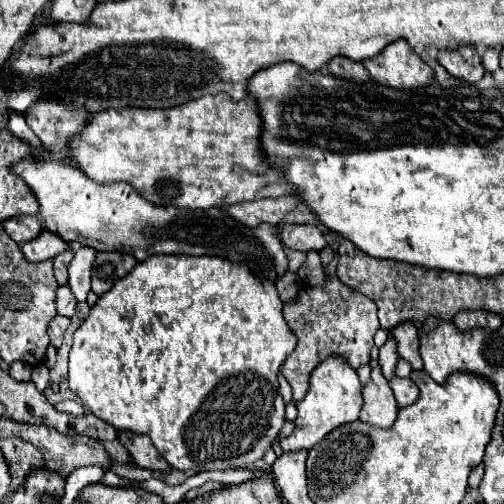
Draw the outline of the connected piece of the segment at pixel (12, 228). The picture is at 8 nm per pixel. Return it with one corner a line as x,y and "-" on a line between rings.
14,216
14,218
6,220
2,224
2,228
18,244
30,242
32,238
36,238
42,232
42,224
40,224
38,216

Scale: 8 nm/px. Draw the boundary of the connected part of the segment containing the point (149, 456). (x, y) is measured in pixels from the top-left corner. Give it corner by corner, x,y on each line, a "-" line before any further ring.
118,430
118,440
130,452
130,456
134,458
134,462
140,468
170,472
170,464
166,464
166,460
162,460
162,456
158,456
158,450
154,448
154,444
148,436
142,436
142,434
136,434
130,430

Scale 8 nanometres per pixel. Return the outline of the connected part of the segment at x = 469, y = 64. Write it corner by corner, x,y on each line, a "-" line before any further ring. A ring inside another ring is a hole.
460,46
456,50
440,50
438,62
454,76
466,82
478,82
484,76
482,60
476,46

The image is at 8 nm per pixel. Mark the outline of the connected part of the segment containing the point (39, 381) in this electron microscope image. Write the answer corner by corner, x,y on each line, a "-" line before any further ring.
38,364
32,368
32,382
40,392
44,392
44,388
48,386
48,368
44,364

